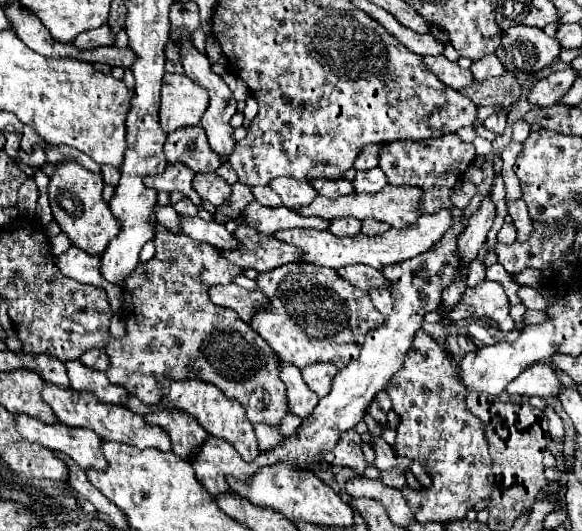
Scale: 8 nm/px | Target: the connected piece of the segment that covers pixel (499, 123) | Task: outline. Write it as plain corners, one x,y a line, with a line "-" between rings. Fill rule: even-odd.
491,114
491,116
483,122
483,126
485,126
487,130
491,130
493,134
497,134
497,136
501,136
501,134
505,132
505,124
507,124
507,116
505,116
505,114

